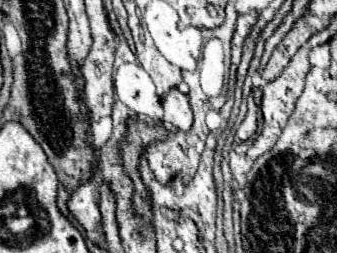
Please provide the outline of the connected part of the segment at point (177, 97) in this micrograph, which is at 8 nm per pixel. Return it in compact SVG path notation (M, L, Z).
M171 88L163 98L163 120L179 130L189 130L193 124L193 112L187 94Z

